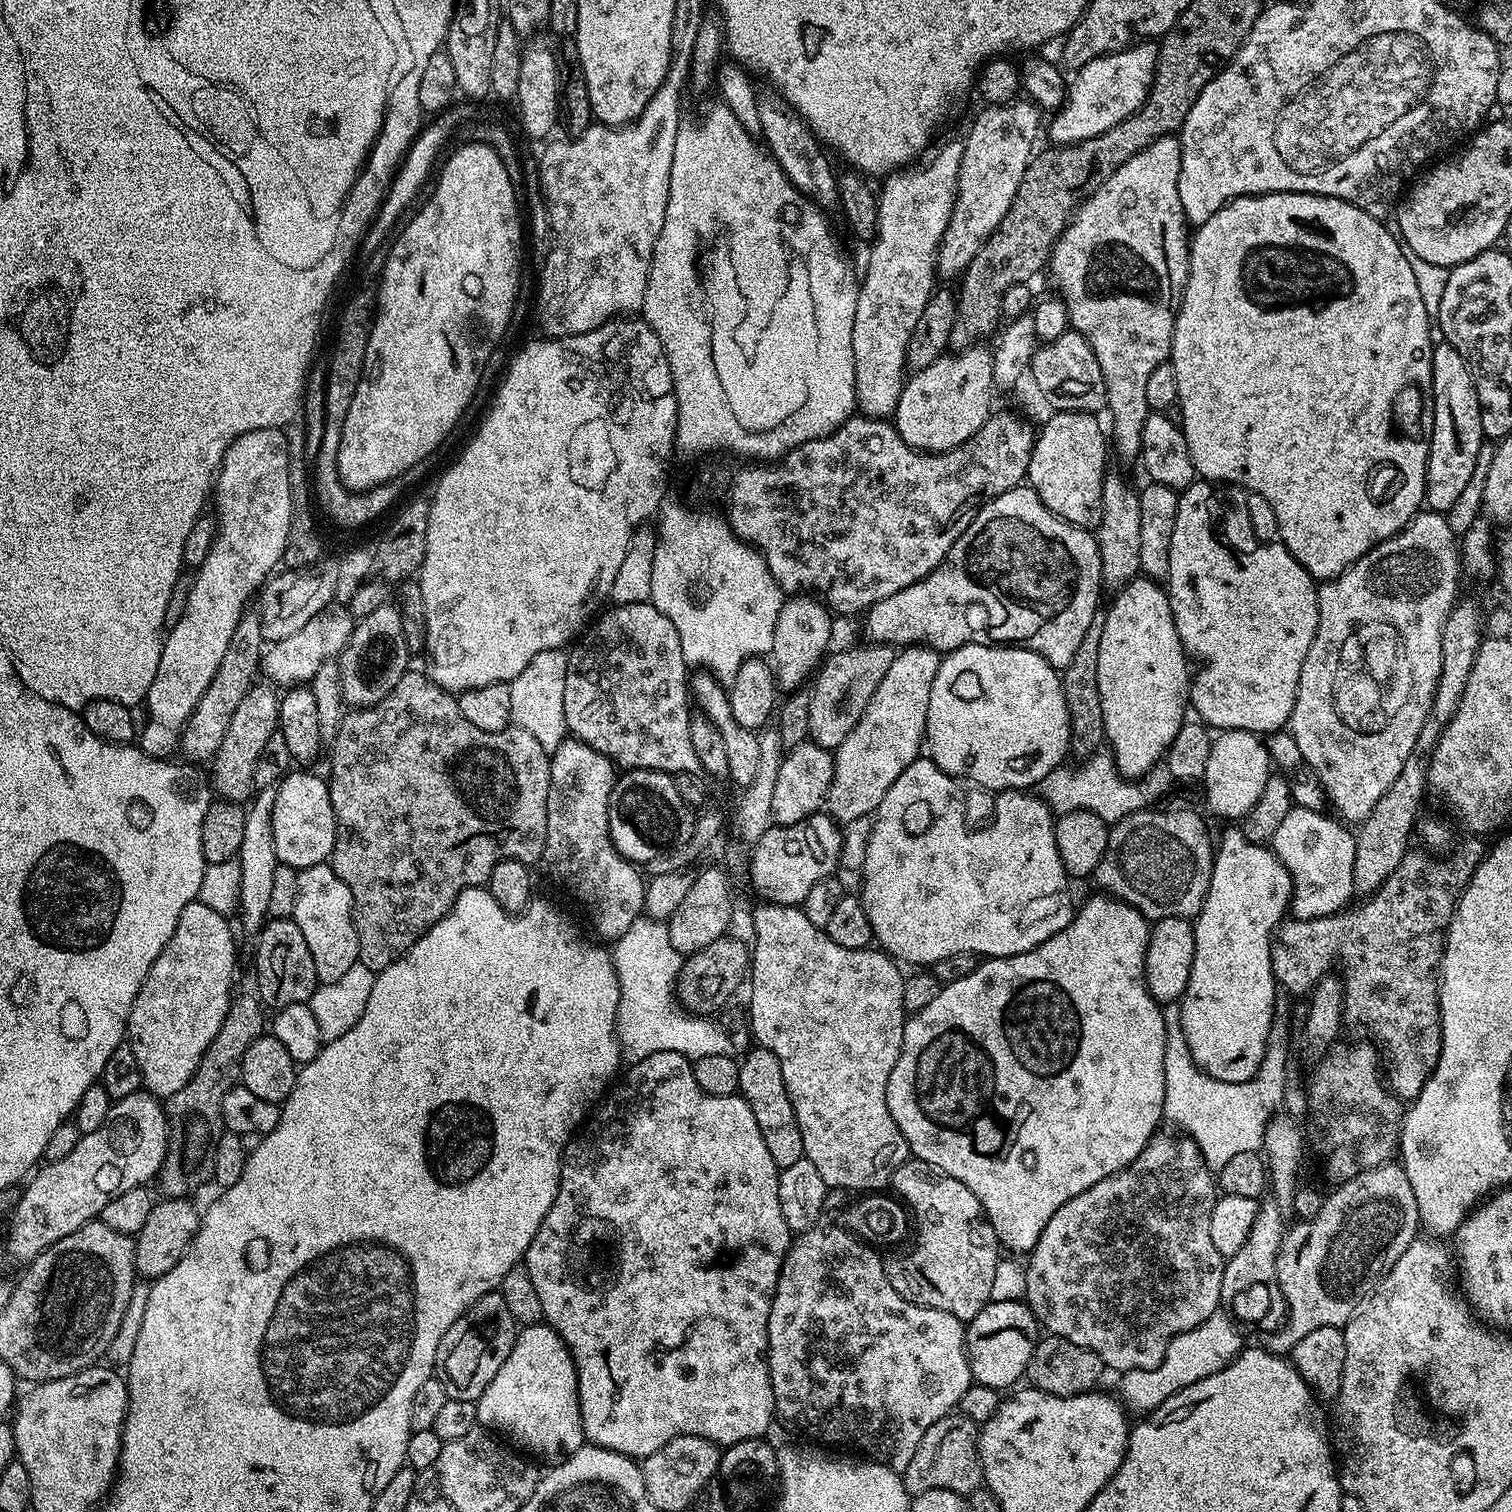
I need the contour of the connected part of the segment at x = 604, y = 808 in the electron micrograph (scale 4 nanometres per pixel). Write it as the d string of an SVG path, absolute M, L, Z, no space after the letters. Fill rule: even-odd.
M565 738L556 748L556 751L551 753L548 761L550 766L550 790L548 791L548 825L546 826L546 844L542 857L544 866L547 866L551 878L568 891L572 892L582 903L586 904L594 911L594 926L597 932L602 936L601 939L617 940L633 925L633 923L641 917L645 911L645 892L646 880L643 873L631 861L623 859L613 847L611 840L608 838L608 808L609 796L612 793L612 787L618 779L618 768L607 757L599 753L598 750L586 746L581 740L575 738Z

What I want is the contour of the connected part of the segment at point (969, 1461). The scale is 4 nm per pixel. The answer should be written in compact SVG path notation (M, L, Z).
M949 1414L938 1418L938 1422L922 1434L922 1442L918 1442L914 1458L910 1458L910 1466L902 1470L904 1489L910 1494L926 1490L954 1490L954 1494L967 1498L974 1489L981 1487L984 1478L976 1449L977 1435L978 1426L970 1416Z

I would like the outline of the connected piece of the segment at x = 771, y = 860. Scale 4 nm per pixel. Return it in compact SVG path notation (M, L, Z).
M827 814L808 816L797 824L765 827L755 837L752 861L748 864L759 899L770 904L803 905L806 894L810 894L820 880L827 880L835 873L832 871L844 848L844 836L840 831L841 825Z

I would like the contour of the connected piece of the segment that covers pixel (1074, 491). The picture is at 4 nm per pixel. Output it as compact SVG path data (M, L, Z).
M1053 411L1052 417L1045 422L1041 428L1038 428L1038 435L1035 437L1032 453L1030 454L1030 466L1028 467L1027 483L1038 494L1038 498L1042 498L1044 505L1050 509L1058 518L1062 518L1066 522L1076 525L1077 528L1087 528L1095 530L1100 527L1100 519L1102 518L1102 486L1104 485L1104 477L1106 469L1104 469L1104 444L1106 448L1106 432L1100 429L1100 424L1095 415L1090 412L1058 412Z

